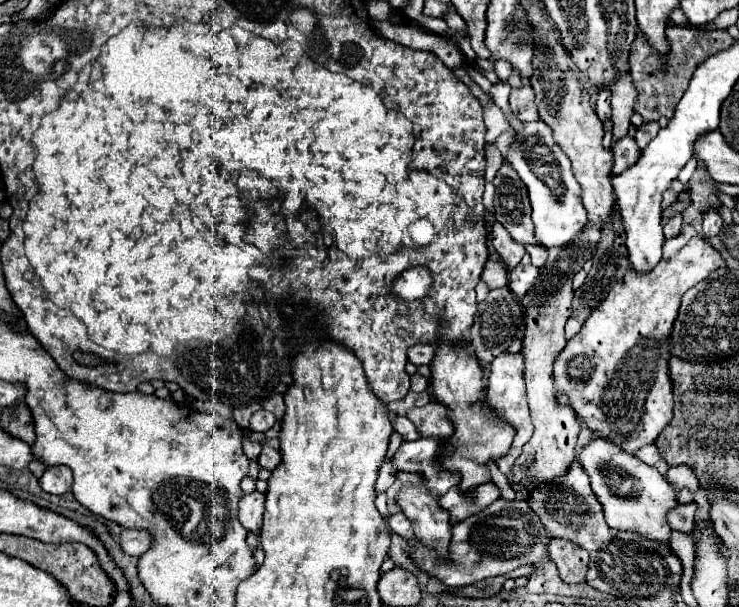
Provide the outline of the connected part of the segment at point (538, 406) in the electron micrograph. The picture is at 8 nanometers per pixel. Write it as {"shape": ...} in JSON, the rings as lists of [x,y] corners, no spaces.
{"shape":[[[588,222],[582,230],[582,234],[560,248],[548,248],[548,260],[544,264],[544,270],[534,286],[532,292],[528,292],[520,304],[524,310],[524,348],[522,354],[526,358],[526,396],[530,406],[530,416],[534,422],[534,434],[524,446],[520,458],[514,464],[512,474],[518,474],[516,478],[556,478],[558,474],[566,474],[570,468],[570,462],[576,460],[574,446],[580,432],[580,420],[570,410],[570,406],[558,406],[554,398],[554,378],[552,378],[552,364],[566,346],[564,338],[564,324],[572,314],[572,276],[584,266],[584,262],[592,256],[592,244],[600,240],[602,226]]]}

